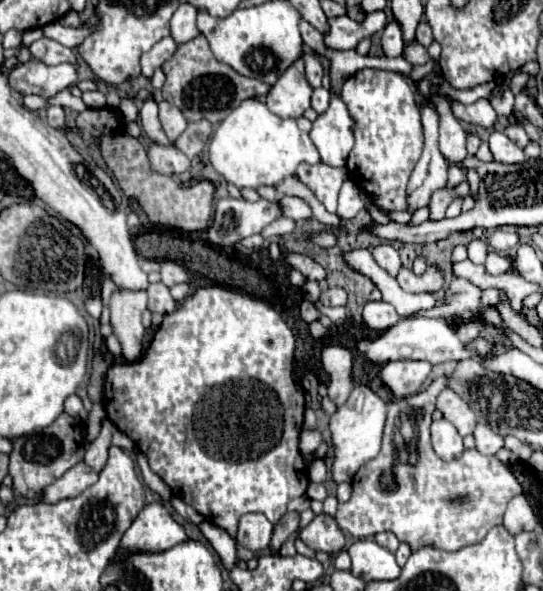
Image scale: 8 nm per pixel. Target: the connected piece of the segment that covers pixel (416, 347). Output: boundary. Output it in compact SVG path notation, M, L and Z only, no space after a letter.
M476 314L472 318L462 318L460 320L464 326L460 328L460 332L452 332L452 328L448 326L446 318L418 318L418 316L410 316L410 318L402 318L398 320L392 328L388 328L382 336L378 338L364 338L356 342L358 352L362 352L370 362L374 364L386 364L392 360L426 360L430 364L438 364L438 362L446 362L446 360L466 360L466 358L480 358L478 352L474 350L466 350L464 344L476 336L484 336L490 338L494 342L502 342L504 334L492 326L486 326Z

